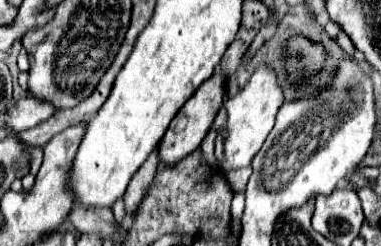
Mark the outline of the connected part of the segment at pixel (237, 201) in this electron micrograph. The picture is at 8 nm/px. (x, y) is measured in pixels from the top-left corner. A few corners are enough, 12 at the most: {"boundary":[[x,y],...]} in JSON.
{"boundary":[[235,193],[231,203],[233,223],[241,223],[243,195]]}

